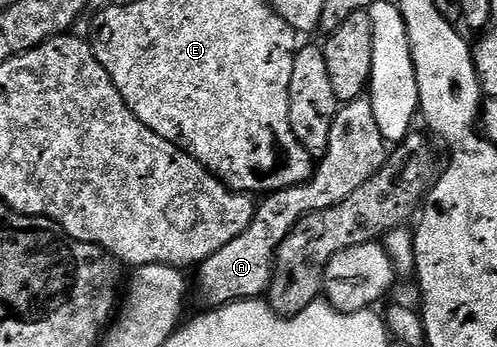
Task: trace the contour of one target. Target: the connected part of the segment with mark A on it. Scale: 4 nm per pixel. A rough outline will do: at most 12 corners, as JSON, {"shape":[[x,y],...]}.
{"shape":[[367,96],[341,104],[312,178],[267,194],[195,270],[208,309],[263,298],[306,215],[342,203],[390,149]]}

